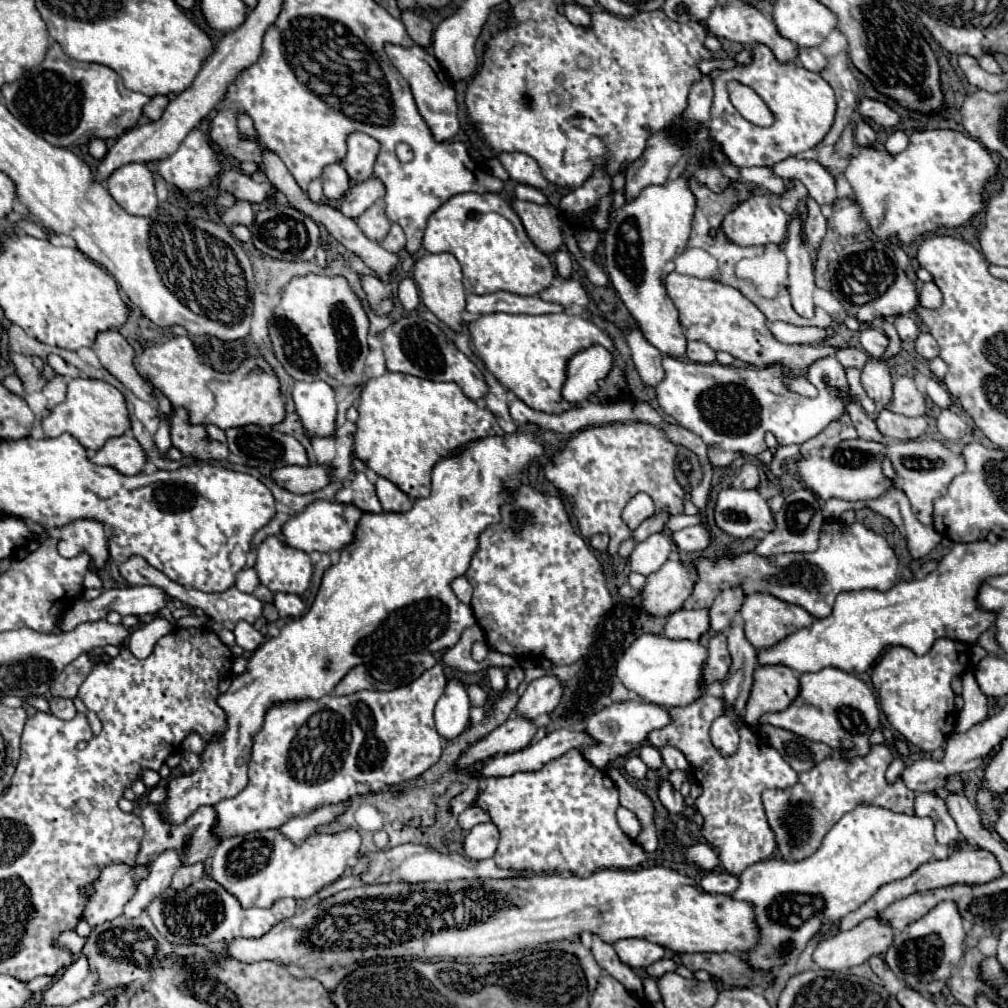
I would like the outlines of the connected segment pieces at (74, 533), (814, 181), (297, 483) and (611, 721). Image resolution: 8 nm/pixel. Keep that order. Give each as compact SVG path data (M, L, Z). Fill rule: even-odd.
M76 519L60 529L58 551L62 557L76 557L78 553L90 553L96 567L104 567L108 559L108 539L104 525L96 519Z
M788 157L772 165L772 173L782 179L788 179L788 177L800 179L808 187L808 193L820 205L830 205L836 201L836 181L832 183L832 175L818 161Z
M308 465L308 467L282 467L270 473L274 483L290 493L304 495L324 489L330 483L330 469L324 465Z
M632 699L612 703L594 713L584 713L582 721L584 721L584 731L592 737L594 743L584 747L580 753L584 755L584 759L588 759L588 763L592 763L594 767L600 767L600 771L606 771L616 759L638 749L648 739L650 731L662 729L668 723L672 723L666 707L660 707L648 701L632 701Z

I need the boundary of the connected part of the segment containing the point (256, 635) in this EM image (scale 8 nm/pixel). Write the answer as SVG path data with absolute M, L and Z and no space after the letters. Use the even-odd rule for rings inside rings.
M240 621L238 625L236 625L236 629L234 629L234 635L236 635L236 645L240 645L244 651L248 651L248 653L252 653L252 651L256 651L262 643L264 643L264 635L258 631L258 629L254 629L250 623L246 623L246 621Z

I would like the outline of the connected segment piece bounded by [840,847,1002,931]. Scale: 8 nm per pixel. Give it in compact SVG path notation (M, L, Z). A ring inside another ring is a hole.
M968 847L968 849L958 849L954 851L950 857L946 859L932 859L928 863L922 863L912 875L904 877L904 879L898 879L898 881L892 881L892 883L886 883L882 885L874 897L870 897L864 905L860 905L856 911L848 913L842 921L840 921L840 931L846 931L846 929L852 929L856 927L858 923L862 923L864 919L870 919L870 917L876 917L878 913L882 913L888 905L892 905L894 901L898 899L904 899L912 893L920 893L920 891L930 891L930 889L936 889L936 887L946 887L946 885L956 885L956 883L964 883L964 885L978 885L978 883L988 883L996 877L1002 875L1002 869L996 861L996 857L988 851L982 851L982 849L976 849L976 847Z

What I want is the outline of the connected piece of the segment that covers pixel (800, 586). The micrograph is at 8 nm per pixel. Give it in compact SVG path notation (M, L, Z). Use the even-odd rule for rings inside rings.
M826 521L820 533L820 545L814 553L784 553L772 559L758 557L756 553L746 553L740 557L730 555L720 561L700 559L696 563L696 569L698 581L692 597L686 599L684 609L710 607L722 589L742 585L744 593L768 591L770 595L786 603L796 603L804 607L814 617L828 617L834 605L834 597L840 591L888 591L890 587L894 587L898 573L898 557L888 545L888 541L864 523L846 525L838 521Z

